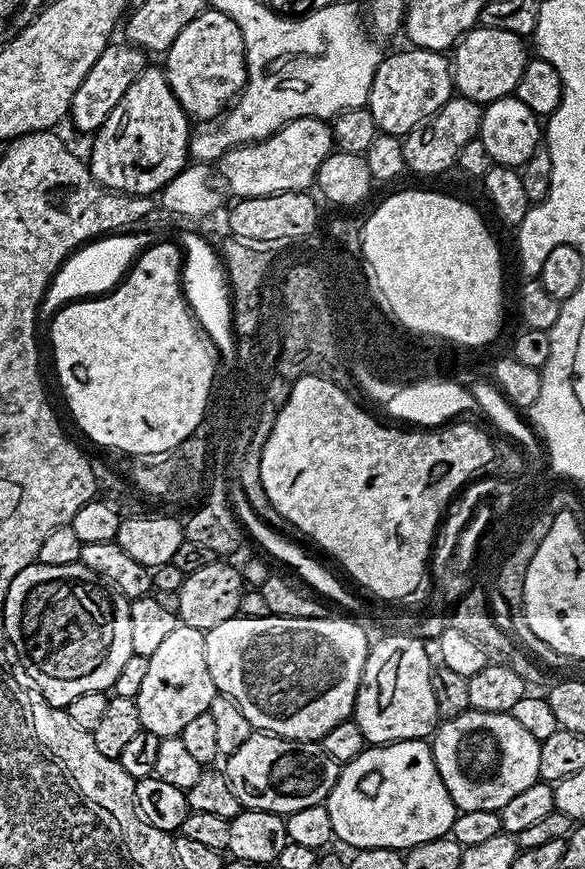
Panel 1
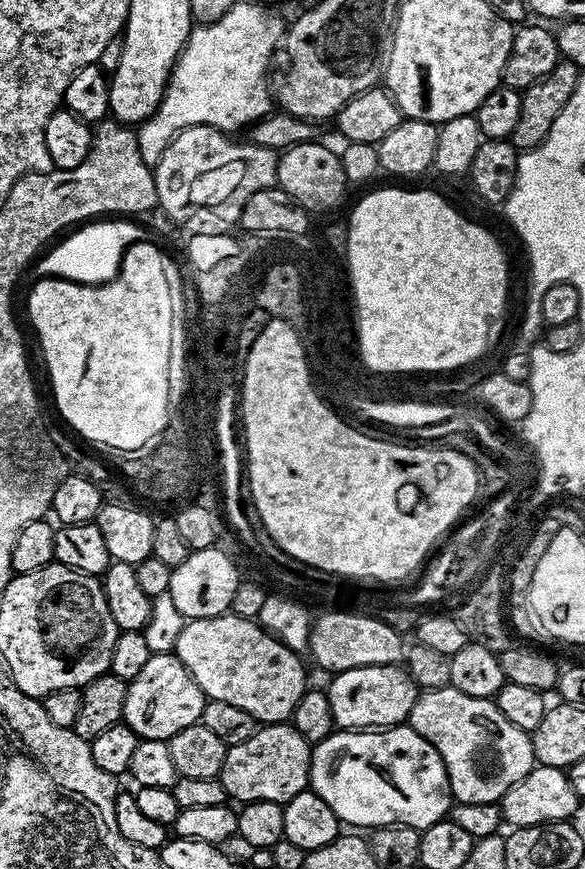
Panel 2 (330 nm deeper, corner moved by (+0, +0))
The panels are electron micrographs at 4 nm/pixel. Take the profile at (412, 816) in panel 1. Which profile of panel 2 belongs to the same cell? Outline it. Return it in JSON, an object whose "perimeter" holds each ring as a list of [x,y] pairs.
{"perimeter":[[[407,726],[333,731],[331,736],[313,747],[310,788],[326,802],[326,806],[330,806],[330,810],[334,810],[341,822],[357,824],[365,830],[384,828],[388,824],[405,824],[423,830],[445,819],[454,804],[446,766],[438,750],[434,750],[422,734]]]}

